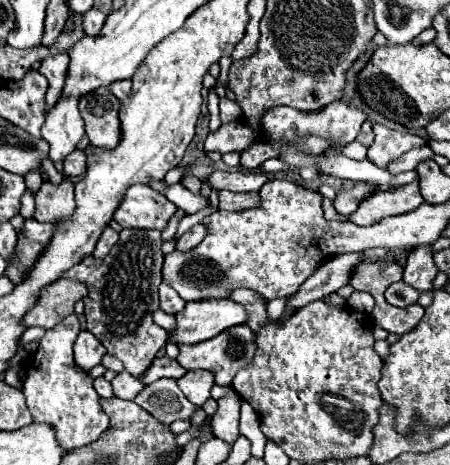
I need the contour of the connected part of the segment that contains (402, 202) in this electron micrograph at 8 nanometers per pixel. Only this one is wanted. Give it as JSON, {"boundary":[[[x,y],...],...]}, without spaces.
{"boundary":[[[411,182],[391,192],[375,192],[375,196],[369,196],[363,204],[359,204],[357,212],[351,214],[351,220],[359,226],[371,226],[387,216],[407,214],[423,202],[419,182]]]}

